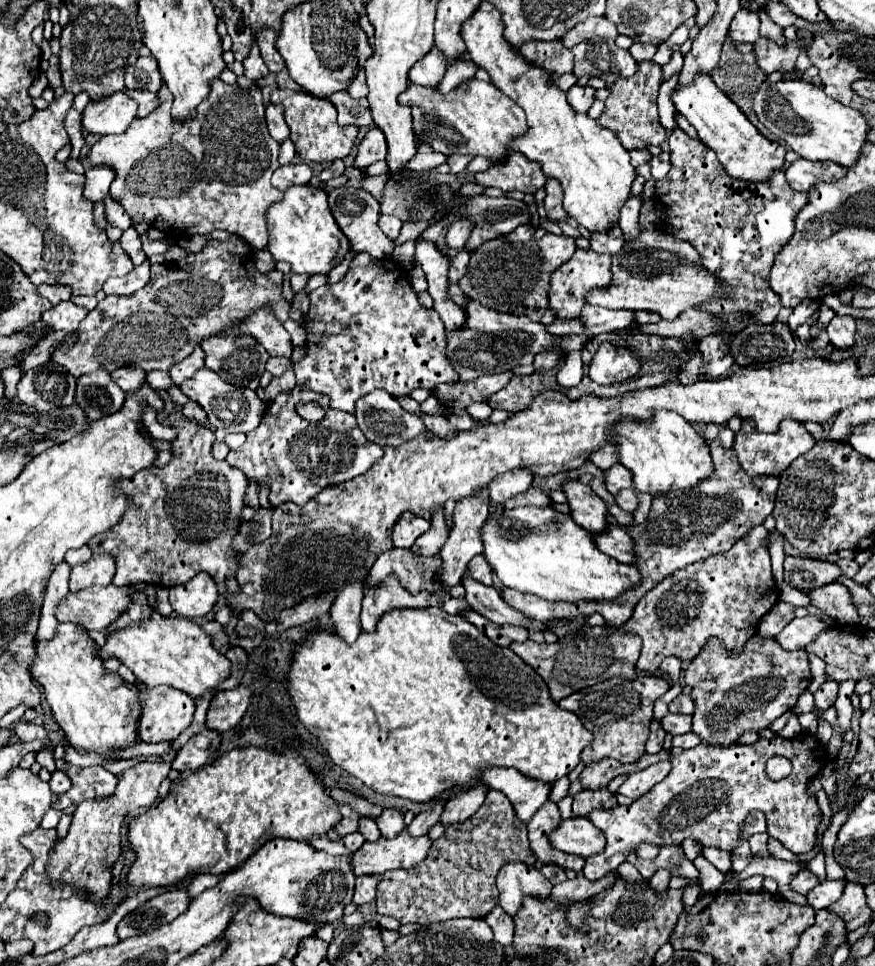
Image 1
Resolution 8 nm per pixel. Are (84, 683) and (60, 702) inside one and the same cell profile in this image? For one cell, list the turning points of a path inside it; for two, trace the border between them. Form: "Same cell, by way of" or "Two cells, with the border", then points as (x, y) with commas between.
Same cell, by way of (74, 691)

